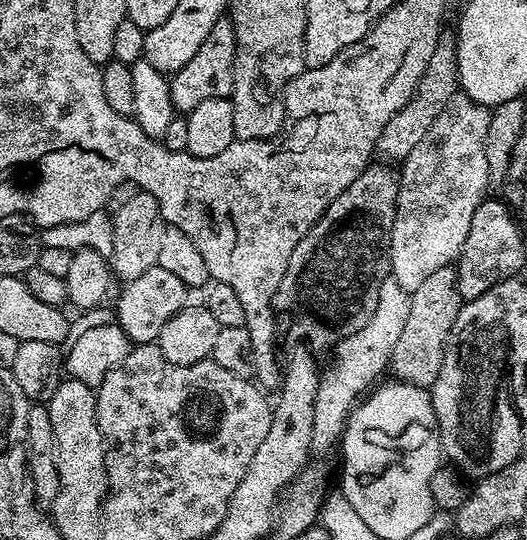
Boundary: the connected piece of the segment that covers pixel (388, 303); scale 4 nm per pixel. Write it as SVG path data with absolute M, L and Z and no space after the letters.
M393 277L383 280L383 288L379 288L379 304L375 304L375 316L371 316L369 323L359 328L359 332L336 343L333 363L329 371L321 374L319 392L315 396L315 424L311 428L311 451L314 455L325 454L340 443L349 413L374 385L373 377L388 367L391 352L403 333L403 324L407 324L409 296L410 291L403 289Z

